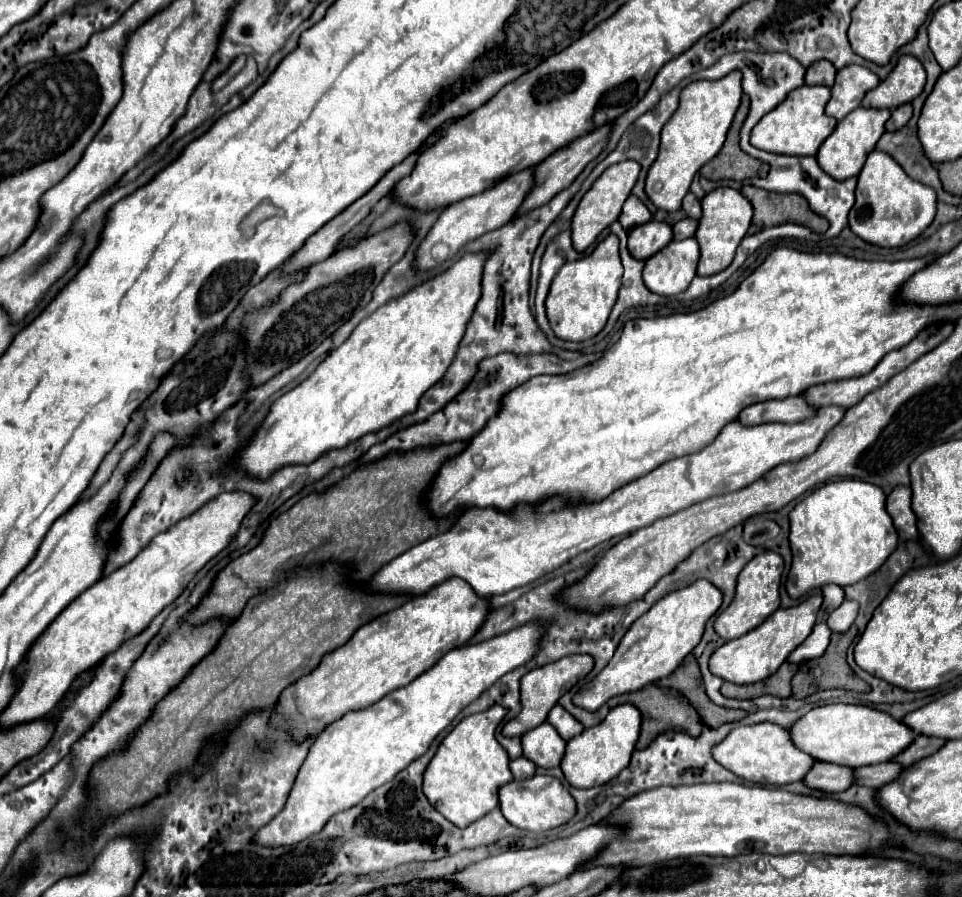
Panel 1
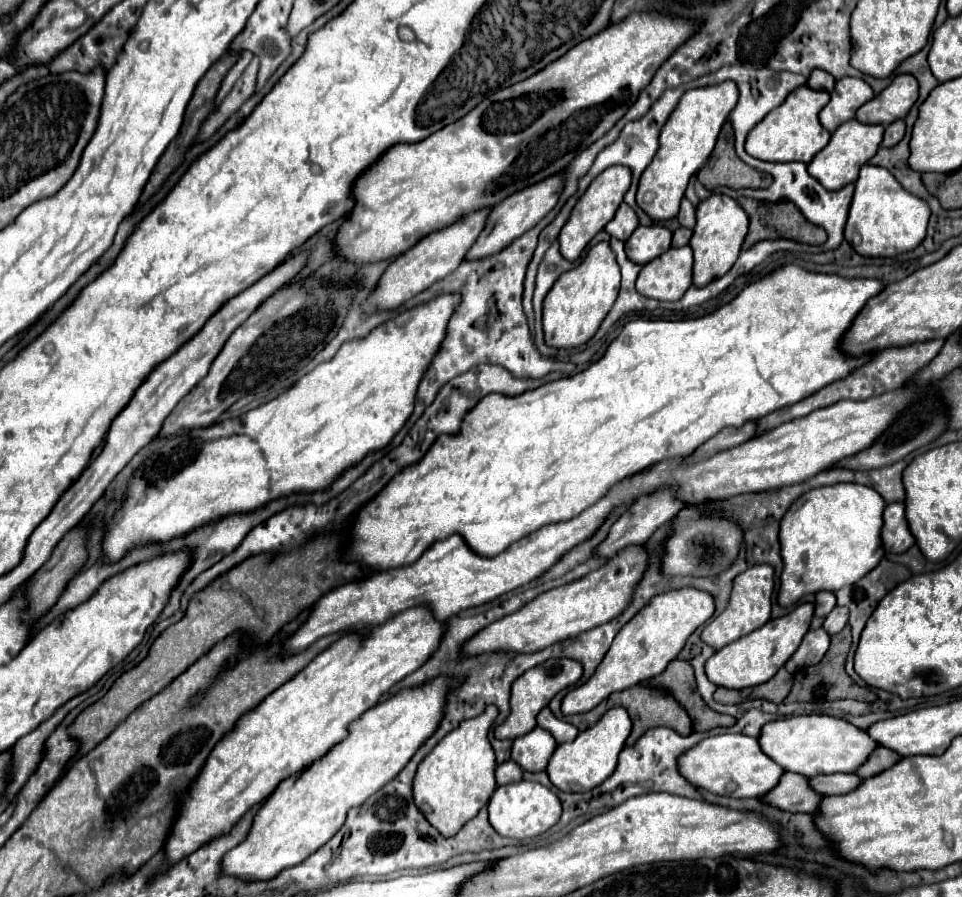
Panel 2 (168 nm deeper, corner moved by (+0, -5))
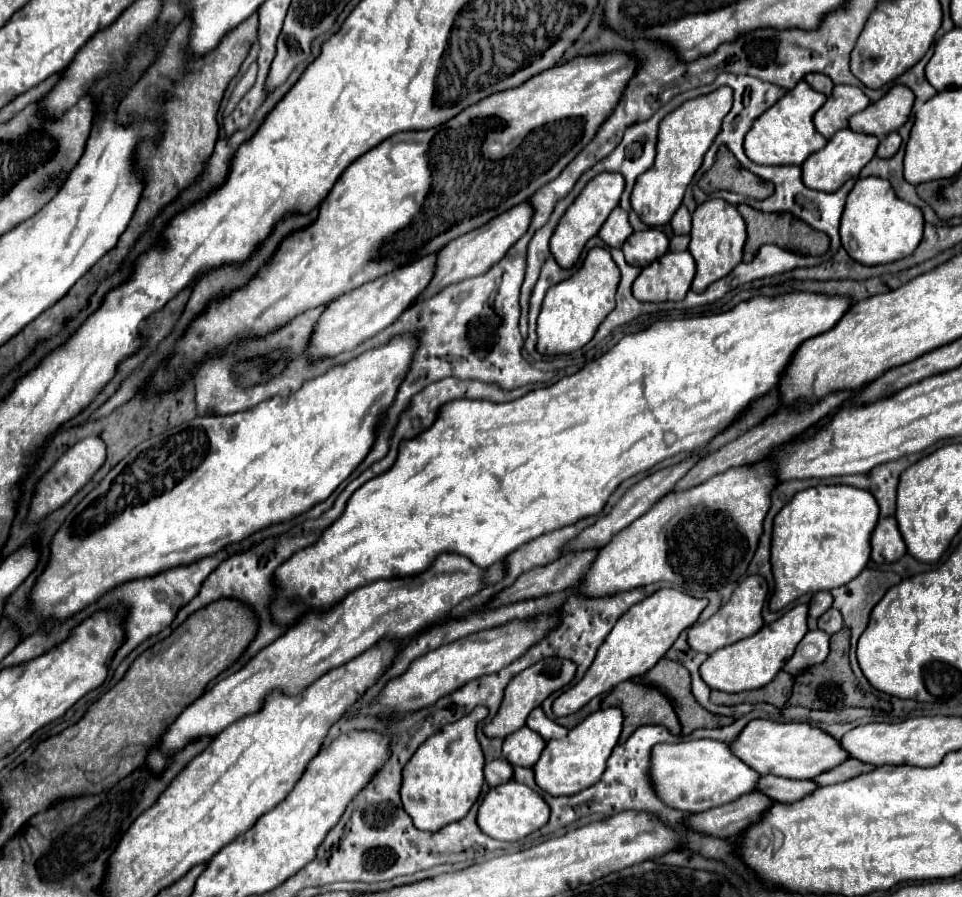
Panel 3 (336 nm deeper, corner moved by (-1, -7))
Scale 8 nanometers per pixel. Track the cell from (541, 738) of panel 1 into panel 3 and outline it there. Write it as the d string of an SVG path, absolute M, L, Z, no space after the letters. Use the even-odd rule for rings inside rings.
M529 727L515 731L513 735L505 737L503 743L503 757L511 765L519 767L533 767L539 761L539 753L545 749L545 739Z

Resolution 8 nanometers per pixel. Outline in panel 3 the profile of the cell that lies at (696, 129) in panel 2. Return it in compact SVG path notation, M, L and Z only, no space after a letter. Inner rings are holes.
M719 87L709 95L699 95L695 99L685 101L659 123L655 165L637 179L635 189L631 193L633 211L641 217L645 225L657 227L671 221L671 215L679 209L683 201L687 185L691 183L695 171L703 163L703 155L707 153L713 139L721 131L723 117L731 111L731 105L733 105L731 87Z

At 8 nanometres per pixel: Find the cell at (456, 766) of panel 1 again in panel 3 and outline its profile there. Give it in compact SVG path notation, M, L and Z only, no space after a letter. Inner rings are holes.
M475 707L463 719L445 725L437 735L429 737L405 765L401 799L417 829L435 833L445 825L463 819L473 803L477 803L485 783L485 757L477 741L477 723L487 715L487 707Z

